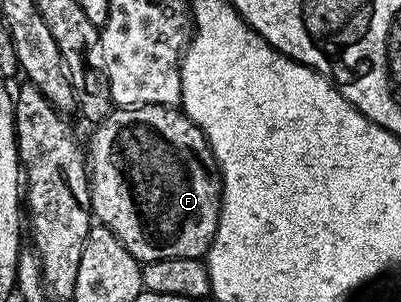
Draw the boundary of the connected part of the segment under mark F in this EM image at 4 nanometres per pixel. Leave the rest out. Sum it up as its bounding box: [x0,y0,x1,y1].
[87,104,221,265]

